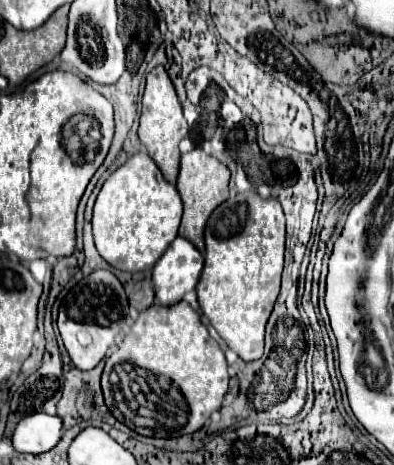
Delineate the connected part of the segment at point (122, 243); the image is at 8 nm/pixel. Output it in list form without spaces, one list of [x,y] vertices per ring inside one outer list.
[[[140,150],[104,182],[94,204],[94,242],[110,266],[124,272],[142,272],[152,268],[178,236],[180,218],[182,200],[176,186],[166,182],[148,152]]]

